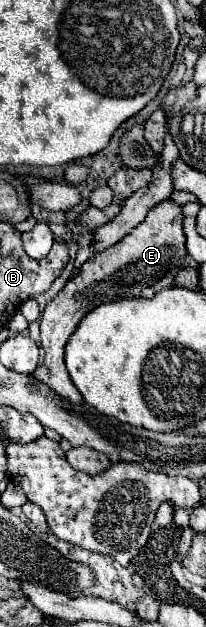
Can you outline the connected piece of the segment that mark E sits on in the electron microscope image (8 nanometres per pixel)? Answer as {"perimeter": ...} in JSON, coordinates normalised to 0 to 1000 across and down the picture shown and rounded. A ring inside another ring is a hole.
{"perimeter":[[[801,319],[772,329],[752,329],[665,364],[646,364],[587,386],[568,386],[568,392],[539,392],[529,399],[500,399],[490,405],[432,411],[393,424],[383,437],[335,443],[306,463],[277,472],[257,472],[257,478],[218,488],[199,501],[199,552],[218,558],[218,574],[199,584],[180,584],[160,600],[218,609],[286,632],[335,635],[335,641],[403,641],[306,577],[316,549],[335,536],[364,530],[393,507],[481,485],[675,472],[694,459],[743,456],[820,431],[879,424],[898,405],[908,399],[898,399],[879,329]]]}

